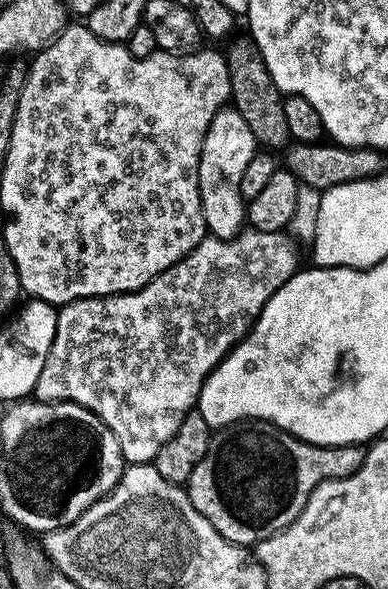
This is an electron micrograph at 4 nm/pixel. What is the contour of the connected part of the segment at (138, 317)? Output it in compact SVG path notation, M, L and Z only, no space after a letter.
M243 228L236 237L224 238L207 235L199 245L172 267L165 269L147 280L145 285L139 285L124 293L113 293L111 297L81 297L79 301L69 301L67 305L58 309L58 322L56 323L56 335L52 339L52 347L48 351L48 359L44 363L44 371L40 371L40 377L36 379L36 387L33 396L42 403L69 403L82 405L90 412L96 414L104 424L110 428L112 435L120 443L120 451L123 458L131 465L144 465L153 462L154 457L172 439L176 427L186 418L186 414L197 406L198 396L202 385L206 382L206 376L210 374L227 353L246 338L246 334L254 327L262 309L272 299L274 292L288 279L299 272L298 249L290 238L289 232L265 233L259 229Z

